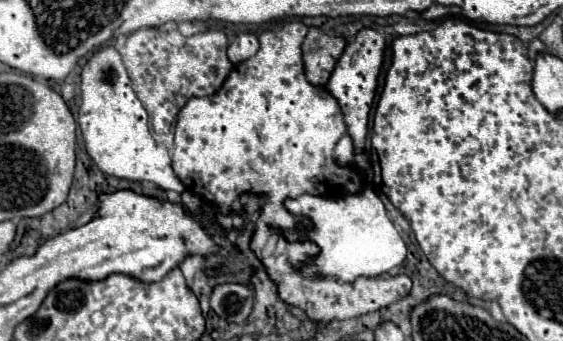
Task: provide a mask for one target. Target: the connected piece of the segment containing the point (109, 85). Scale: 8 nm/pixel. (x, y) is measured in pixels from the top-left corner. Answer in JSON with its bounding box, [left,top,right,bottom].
[78,46,184,192]

